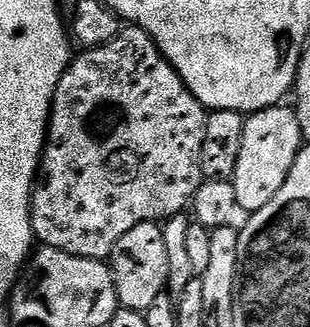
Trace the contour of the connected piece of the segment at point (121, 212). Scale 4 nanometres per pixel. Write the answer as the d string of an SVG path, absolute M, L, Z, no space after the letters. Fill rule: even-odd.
M128 25L120 29L119 35L113 41L106 42L95 50L84 50L78 56L72 57L71 65L61 76L61 84L57 84L57 92L53 96L51 119L47 121L47 145L43 147L43 160L39 164L39 173L31 196L31 227L36 239L43 246L52 246L73 256L107 260L110 259L117 240L121 240L125 232L133 232L137 224L162 224L168 218L184 213L190 207L197 188L205 180L201 168L201 152L205 144L207 115L208 111L192 96L179 73L155 47L153 39L138 26Z

